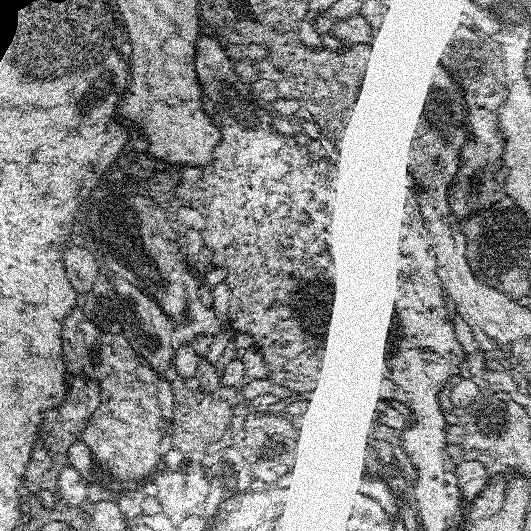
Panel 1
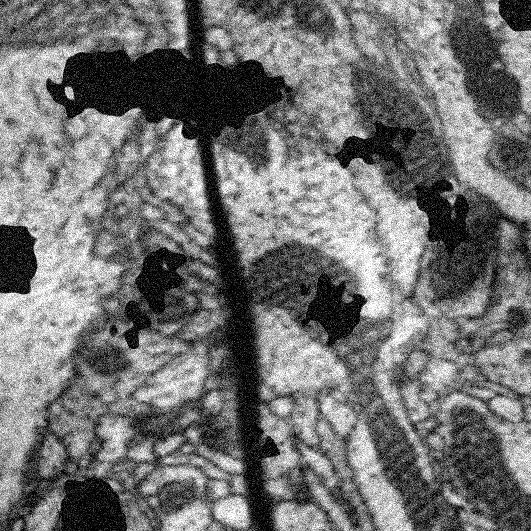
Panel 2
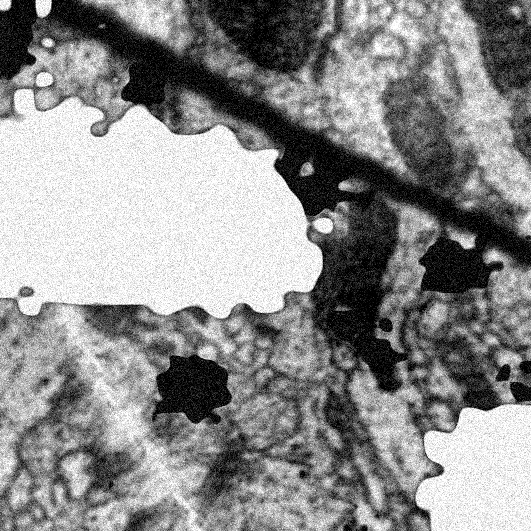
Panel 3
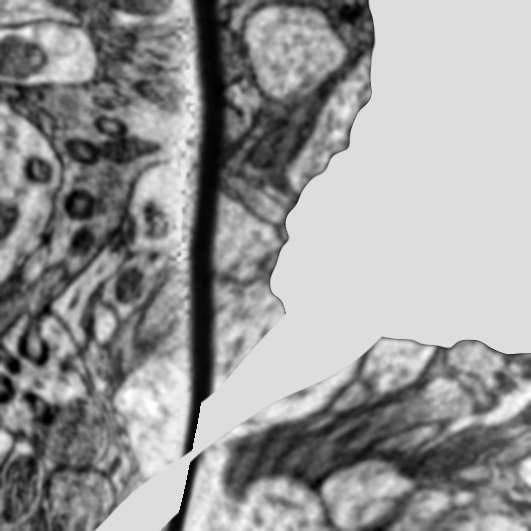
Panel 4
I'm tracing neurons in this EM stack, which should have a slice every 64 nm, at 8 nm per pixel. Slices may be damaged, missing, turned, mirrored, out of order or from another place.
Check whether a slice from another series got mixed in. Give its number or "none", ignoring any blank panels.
4

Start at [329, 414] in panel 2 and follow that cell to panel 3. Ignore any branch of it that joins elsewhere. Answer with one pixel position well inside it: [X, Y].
[345, 360]

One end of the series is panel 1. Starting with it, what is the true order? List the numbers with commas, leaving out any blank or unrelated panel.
1, 3, 2

